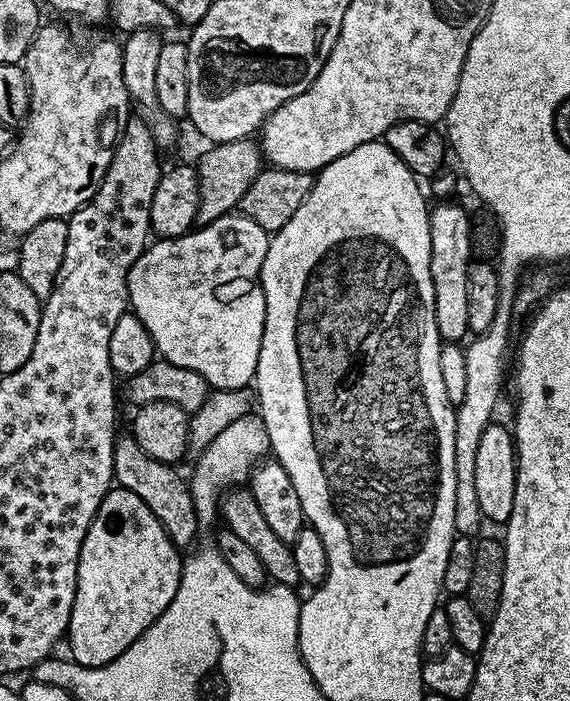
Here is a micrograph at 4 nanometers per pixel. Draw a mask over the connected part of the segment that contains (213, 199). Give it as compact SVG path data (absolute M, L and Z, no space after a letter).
M252 138L208 146L208 149L200 156L200 164L195 165L200 191L196 224L203 226L235 213L242 202L242 194L246 194L246 190L250 190L250 186L256 181L265 164L260 145Z

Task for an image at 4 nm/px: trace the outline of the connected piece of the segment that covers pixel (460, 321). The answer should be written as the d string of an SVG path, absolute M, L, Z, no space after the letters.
M437 203L428 214L430 278L434 282L434 322L438 326L441 341L444 342L463 341L469 335L468 327L470 326L468 266L474 260L474 256L472 256L472 224L468 221L467 210L456 203Z

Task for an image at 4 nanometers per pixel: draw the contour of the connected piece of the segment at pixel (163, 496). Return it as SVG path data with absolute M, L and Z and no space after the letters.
M130 434L119 435L114 448L113 481L121 488L130 490L146 503L159 521L163 523L168 537L177 548L184 550L190 545L200 525L197 522L197 511L194 510L192 492L189 483L176 472L173 465L158 462L150 458Z

